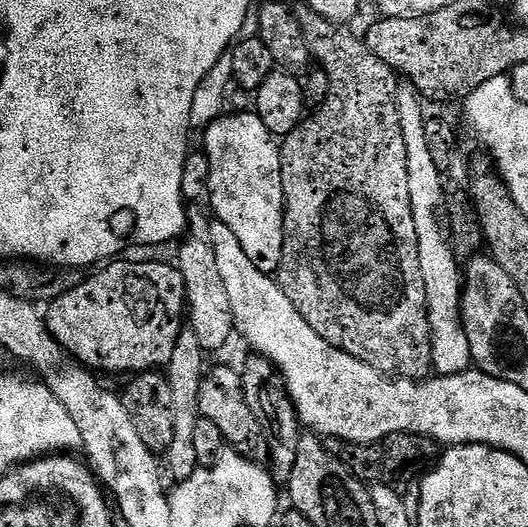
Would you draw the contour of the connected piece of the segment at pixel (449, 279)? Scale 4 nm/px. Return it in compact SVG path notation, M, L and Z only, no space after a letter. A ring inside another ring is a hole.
M401 81L397 84L397 108L399 109L399 121L403 141L407 145L407 189L411 197L411 213L415 221L415 233L417 234L417 249L419 251L419 273L423 277L425 286L425 309L429 318L429 337L431 339L431 357L433 358L433 371L438 376L458 375L461 371L470 370L473 363L471 345L467 341L465 327L461 323L461 293L463 290L463 267L453 256L453 247L449 244L450 236L441 232L441 219L437 216L437 210L441 207L441 198L445 195L445 187L441 184L443 172L431 161L431 153L427 149L427 137L425 136L425 120L427 112L423 108L423 100L413 84Z

